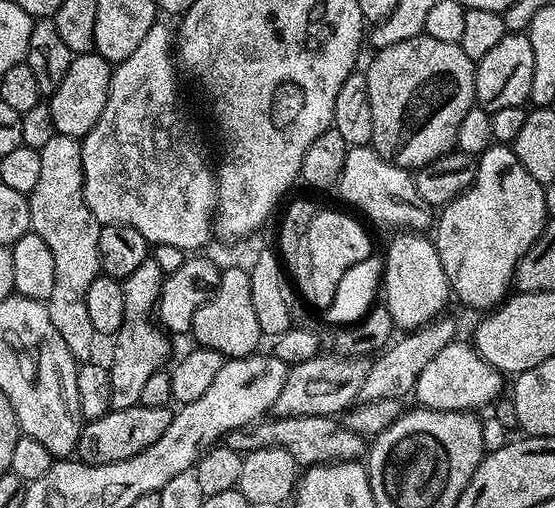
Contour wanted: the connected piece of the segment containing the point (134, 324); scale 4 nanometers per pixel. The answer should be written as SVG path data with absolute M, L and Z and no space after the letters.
M145 259L143 265L139 265L139 269L131 273L131 277L123 280L125 320L115 336L117 344L113 347L111 361L107 365L111 377L111 409L114 411L140 404L140 395L147 379L166 366L165 358L169 355L170 336L158 326L153 316L157 299L161 295L163 278L163 270L155 259Z

